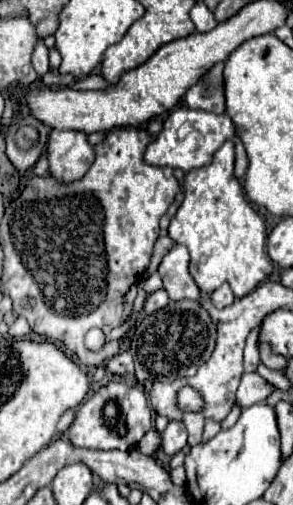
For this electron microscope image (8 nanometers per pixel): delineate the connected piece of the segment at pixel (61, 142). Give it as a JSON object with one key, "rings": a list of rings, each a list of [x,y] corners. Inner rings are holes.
{"rings":[[[53,129],[47,143],[47,159],[49,175],[55,181],[73,183],[87,173],[95,155],[85,133]]]}

